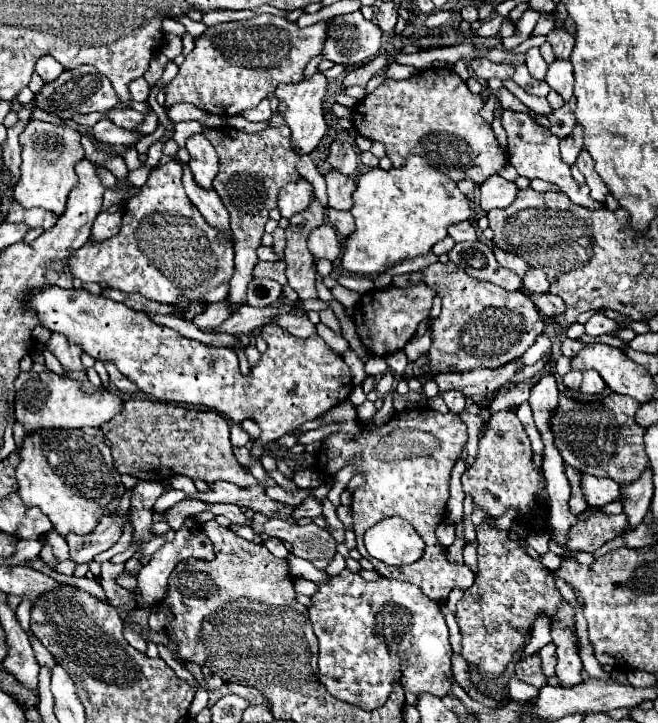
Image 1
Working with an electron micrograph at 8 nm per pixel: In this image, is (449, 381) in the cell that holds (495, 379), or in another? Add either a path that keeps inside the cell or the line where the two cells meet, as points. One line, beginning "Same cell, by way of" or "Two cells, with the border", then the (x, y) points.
Same cell, by way of (472, 378)

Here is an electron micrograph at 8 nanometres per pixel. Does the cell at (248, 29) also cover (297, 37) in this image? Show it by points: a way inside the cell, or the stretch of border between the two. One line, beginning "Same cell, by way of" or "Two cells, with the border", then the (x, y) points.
Same cell, by way of (277, 41)

